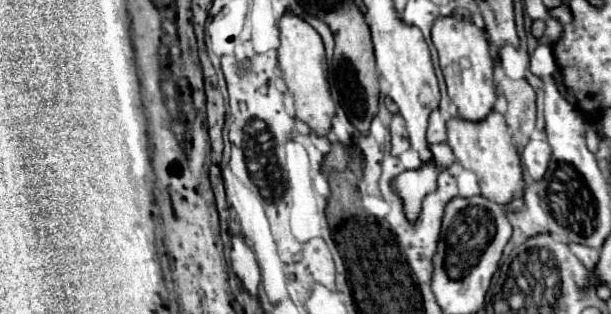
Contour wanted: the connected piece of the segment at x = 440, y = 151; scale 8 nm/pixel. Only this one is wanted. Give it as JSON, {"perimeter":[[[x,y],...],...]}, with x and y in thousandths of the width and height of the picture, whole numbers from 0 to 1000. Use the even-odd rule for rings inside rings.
{"perimeter":[[[728,452],[705,465],[705,490],[709,490],[705,510],[692,516],[679,541],[656,548],[640,580],[646,618],[660,643],[660,682],[673,713],[686,694],[689,650],[692,650],[696,624],[715,605],[715,561],[728,535],[735,535],[741,522],[741,510],[745,510],[741,478]]]}

